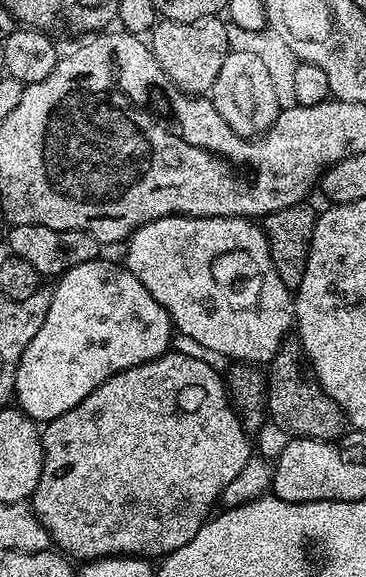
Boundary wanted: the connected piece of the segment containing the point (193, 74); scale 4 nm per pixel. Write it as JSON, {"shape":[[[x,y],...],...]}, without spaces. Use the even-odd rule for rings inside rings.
{"shape":[[[208,18],[204,22],[194,24],[182,24],[172,20],[159,20],[150,34],[150,48],[159,65],[171,81],[181,90],[193,95],[204,95],[211,92],[215,79],[225,63],[225,57],[229,53],[232,43],[228,35],[229,26],[220,21],[221,18]]]}

